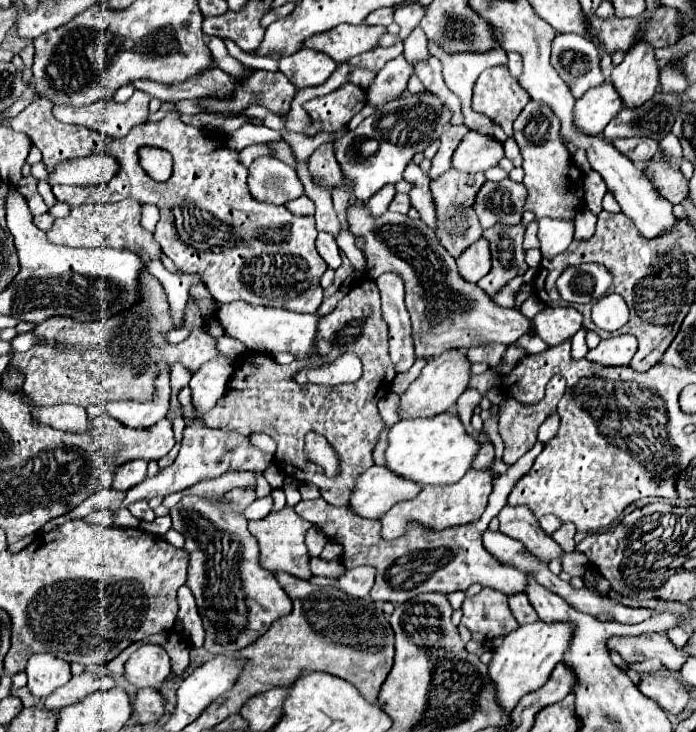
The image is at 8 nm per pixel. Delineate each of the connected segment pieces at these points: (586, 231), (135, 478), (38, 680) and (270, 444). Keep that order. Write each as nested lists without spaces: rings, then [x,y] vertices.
[[[582,207],[580,215],[576,217],[576,233],[574,233],[574,237],[590,239],[592,233],[594,233],[594,227],[596,227],[596,217],[586,207]]]
[[[132,461],[126,463],[124,467],[120,467],[120,471],[116,473],[116,479],[113,479],[112,488],[115,491],[127,491],[134,483],[140,483],[146,479],[146,461]]]
[[[36,653],[28,659],[26,665],[28,675],[28,689],[34,697],[48,697],[54,689],[62,687],[70,681],[72,671],[64,659],[58,659],[50,653]]]
[[[252,433],[250,443],[256,443],[256,449],[260,449],[264,453],[270,453],[270,455],[274,455],[274,451],[276,451],[276,443],[266,433]]]

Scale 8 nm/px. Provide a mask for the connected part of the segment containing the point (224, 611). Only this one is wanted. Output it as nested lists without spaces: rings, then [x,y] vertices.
[[[252,487],[228,491],[226,499],[236,503],[232,511],[224,511],[210,499],[184,497],[176,509],[170,511],[172,527],[184,535],[184,549],[190,551],[188,587],[196,597],[200,617],[204,621],[204,647],[214,655],[252,645],[278,617],[292,611],[288,593],[280,587],[274,573],[260,565],[258,541],[246,529],[248,521],[238,513],[238,509],[252,503],[254,497],[256,493]]]

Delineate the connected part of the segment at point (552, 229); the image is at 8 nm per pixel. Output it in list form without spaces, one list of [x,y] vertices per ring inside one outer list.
[[[540,219],[538,225],[540,225],[538,239],[542,243],[540,251],[546,259],[556,257],[564,249],[568,249],[568,245],[572,243],[572,233],[574,233],[572,223],[562,219]]]

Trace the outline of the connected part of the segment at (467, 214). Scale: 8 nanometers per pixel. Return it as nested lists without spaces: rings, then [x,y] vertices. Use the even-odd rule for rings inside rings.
[[[450,167],[438,179],[430,181],[430,189],[432,189],[434,203],[436,203],[436,213],[438,213],[436,235],[440,237],[440,243],[450,251],[452,257],[460,257],[460,253],[466,247],[470,247],[476,239],[480,239],[480,235],[482,235],[482,227],[476,219],[476,213],[472,211],[472,199],[476,197],[476,191],[480,189],[480,185],[484,181],[486,181],[484,173],[470,175],[470,173],[454,169],[454,167]]]

